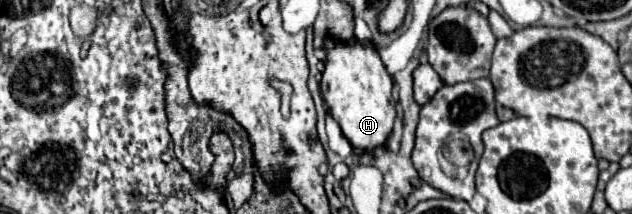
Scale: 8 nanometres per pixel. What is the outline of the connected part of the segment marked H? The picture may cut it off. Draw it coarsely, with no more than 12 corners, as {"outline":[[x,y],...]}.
{"outline":[[326,38],[322,98],[354,148],[386,144],[392,76],[358,40]]}

